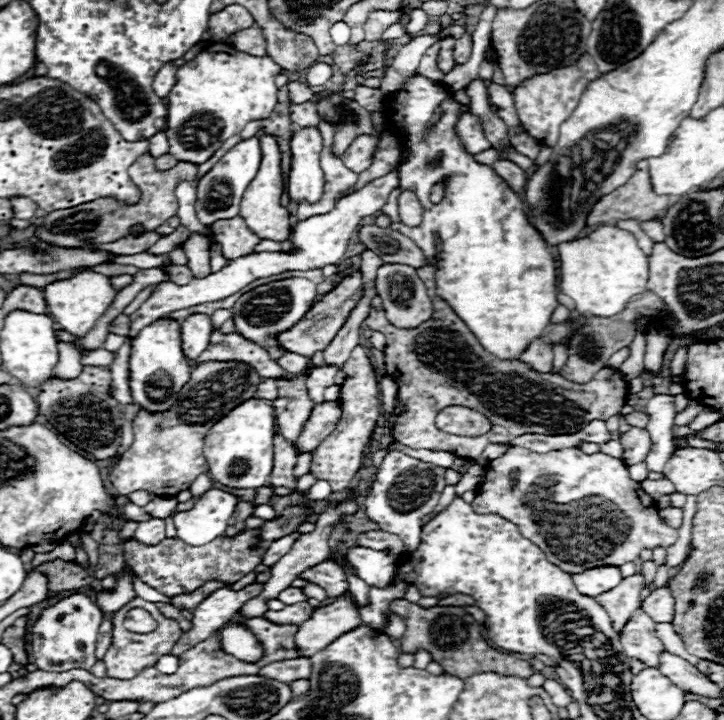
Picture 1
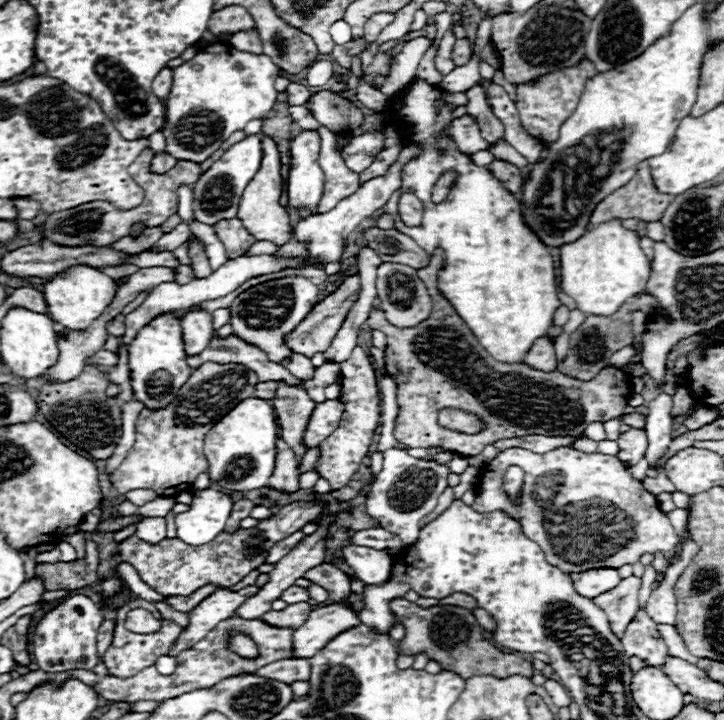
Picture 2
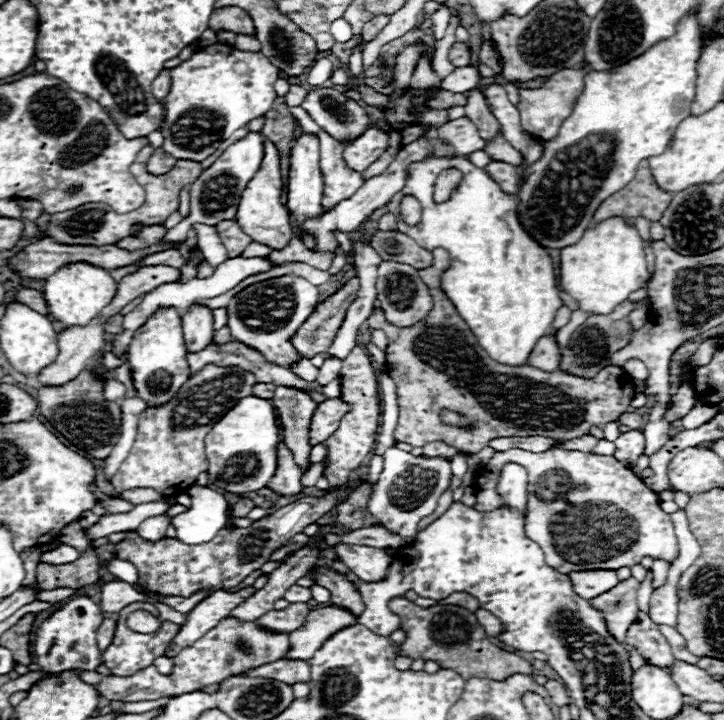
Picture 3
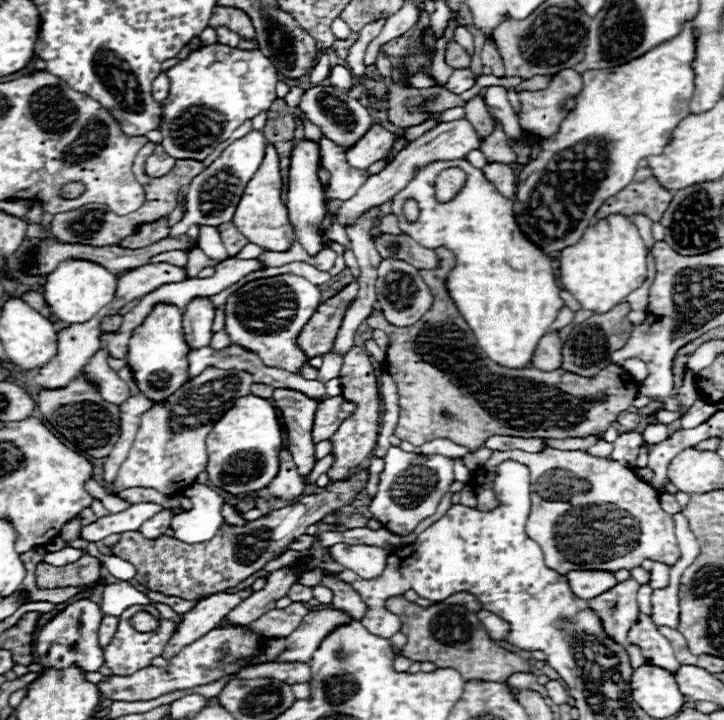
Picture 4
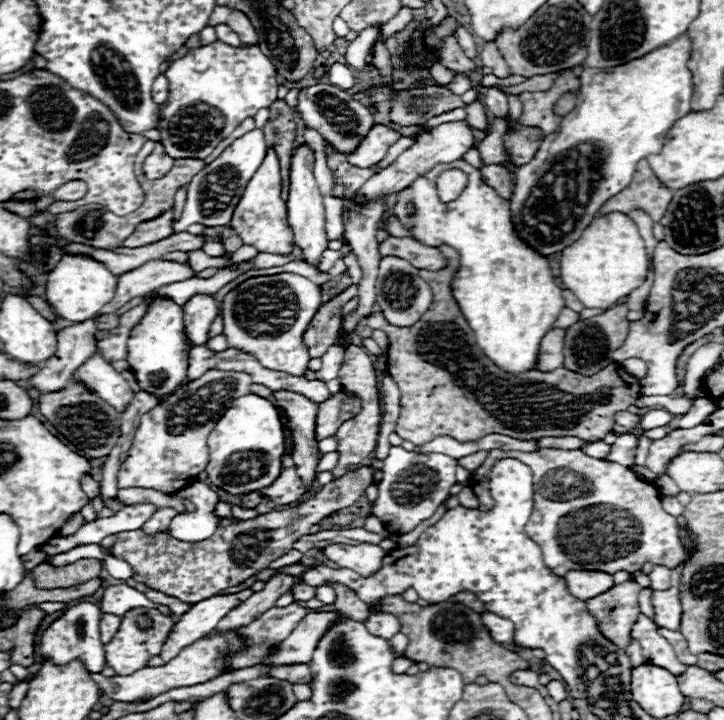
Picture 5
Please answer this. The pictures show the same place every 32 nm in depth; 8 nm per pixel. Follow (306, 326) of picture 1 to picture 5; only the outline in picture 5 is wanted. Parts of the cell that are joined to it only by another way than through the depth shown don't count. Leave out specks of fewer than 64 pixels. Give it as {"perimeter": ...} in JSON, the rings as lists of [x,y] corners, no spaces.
{"perimeter":[[[352,284],[342,294],[338,294],[336,298],[332,298],[330,302],[326,302],[318,308],[316,316],[312,318],[312,322],[308,324],[308,328],[302,336],[302,342],[308,348],[310,358],[320,358],[336,342],[338,330],[342,324],[342,308],[356,294],[358,294],[358,286]]]}

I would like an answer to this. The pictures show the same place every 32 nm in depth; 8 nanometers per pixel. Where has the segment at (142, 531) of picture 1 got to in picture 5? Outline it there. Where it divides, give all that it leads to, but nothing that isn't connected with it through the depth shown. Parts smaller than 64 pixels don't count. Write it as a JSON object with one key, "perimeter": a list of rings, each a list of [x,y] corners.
{"perimeter":[[[160,508],[160,510],[156,510],[156,512],[152,514],[152,518],[150,518],[148,522],[144,522],[144,526],[142,526],[144,534],[154,536],[154,534],[158,534],[158,532],[166,532],[168,526],[170,526],[170,520],[172,520],[176,514],[178,514],[178,512],[176,512],[174,508]]]}

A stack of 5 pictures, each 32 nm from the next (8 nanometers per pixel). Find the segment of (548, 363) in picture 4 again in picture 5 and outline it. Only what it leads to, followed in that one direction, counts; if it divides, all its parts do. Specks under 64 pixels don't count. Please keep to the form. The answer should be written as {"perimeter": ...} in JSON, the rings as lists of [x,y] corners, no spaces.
{"perimeter":[[[562,328],[550,330],[540,342],[536,368],[542,370],[542,372],[552,372],[552,370],[560,368],[562,362],[564,362],[562,346],[564,346],[564,330]]]}

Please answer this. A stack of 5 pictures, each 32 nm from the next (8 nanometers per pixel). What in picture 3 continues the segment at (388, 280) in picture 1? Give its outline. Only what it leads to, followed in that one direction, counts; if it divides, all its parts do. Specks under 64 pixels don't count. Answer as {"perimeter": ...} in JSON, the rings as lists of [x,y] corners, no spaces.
{"perimeter":[[[382,262],[378,266],[376,290],[378,290],[380,308],[384,310],[386,320],[398,328],[414,326],[422,318],[426,318],[428,312],[432,310],[432,296],[428,294],[428,286],[422,282],[422,278],[418,276],[418,270],[412,266],[398,264],[398,262]]]}

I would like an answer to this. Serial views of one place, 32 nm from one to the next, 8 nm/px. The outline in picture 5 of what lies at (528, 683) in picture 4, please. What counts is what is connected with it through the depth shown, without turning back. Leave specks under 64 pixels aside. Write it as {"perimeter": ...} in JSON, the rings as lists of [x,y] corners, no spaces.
{"perimeter":[[[516,670],[516,674],[510,674],[510,682],[516,684],[516,686],[530,686],[530,688],[536,688],[542,696],[548,698],[546,686],[542,686],[542,684],[538,682],[538,674],[532,672],[532,670]]]}

